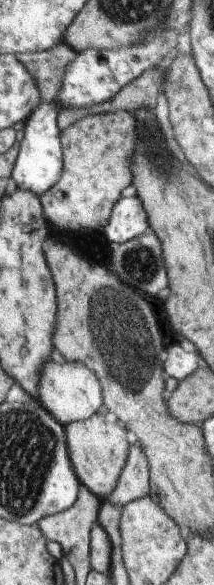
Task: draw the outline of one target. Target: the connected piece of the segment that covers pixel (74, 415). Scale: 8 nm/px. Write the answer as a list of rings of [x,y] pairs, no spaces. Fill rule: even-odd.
[[[49,357],[43,363],[41,379],[37,385],[37,401],[63,426],[77,421],[85,421],[90,415],[103,409],[104,389],[101,389],[100,378],[81,361],[66,361],[61,363]]]

